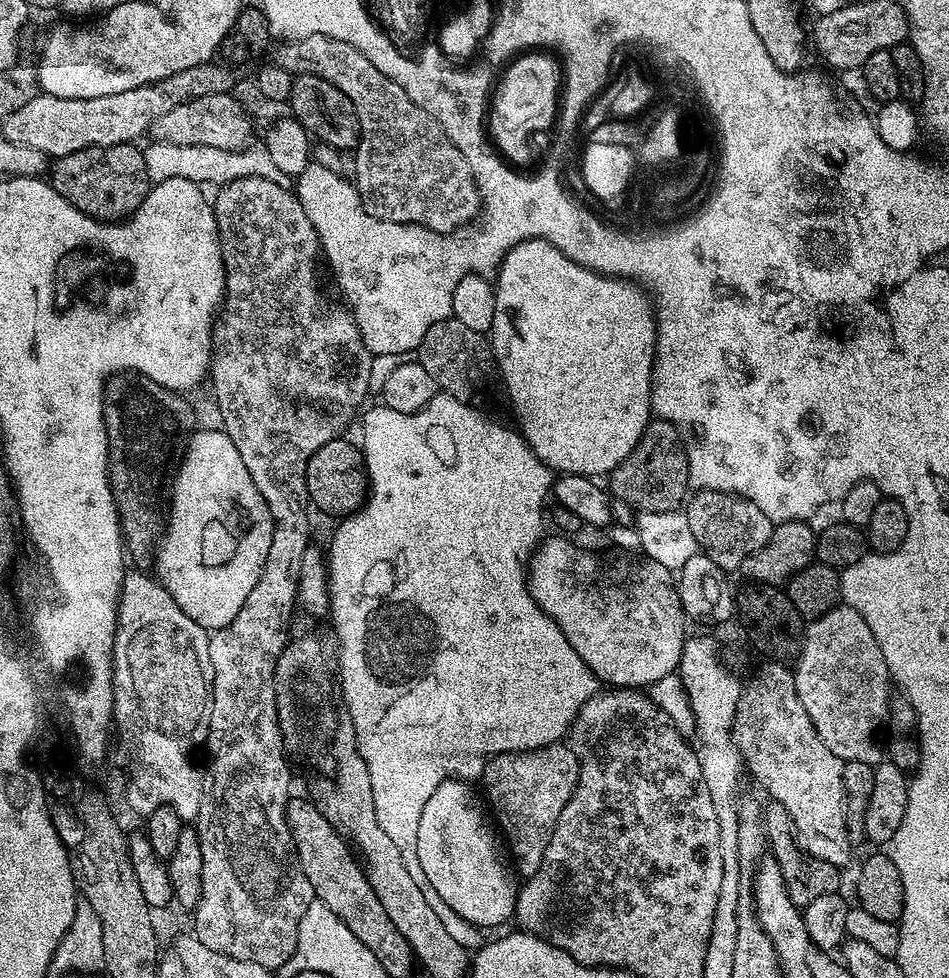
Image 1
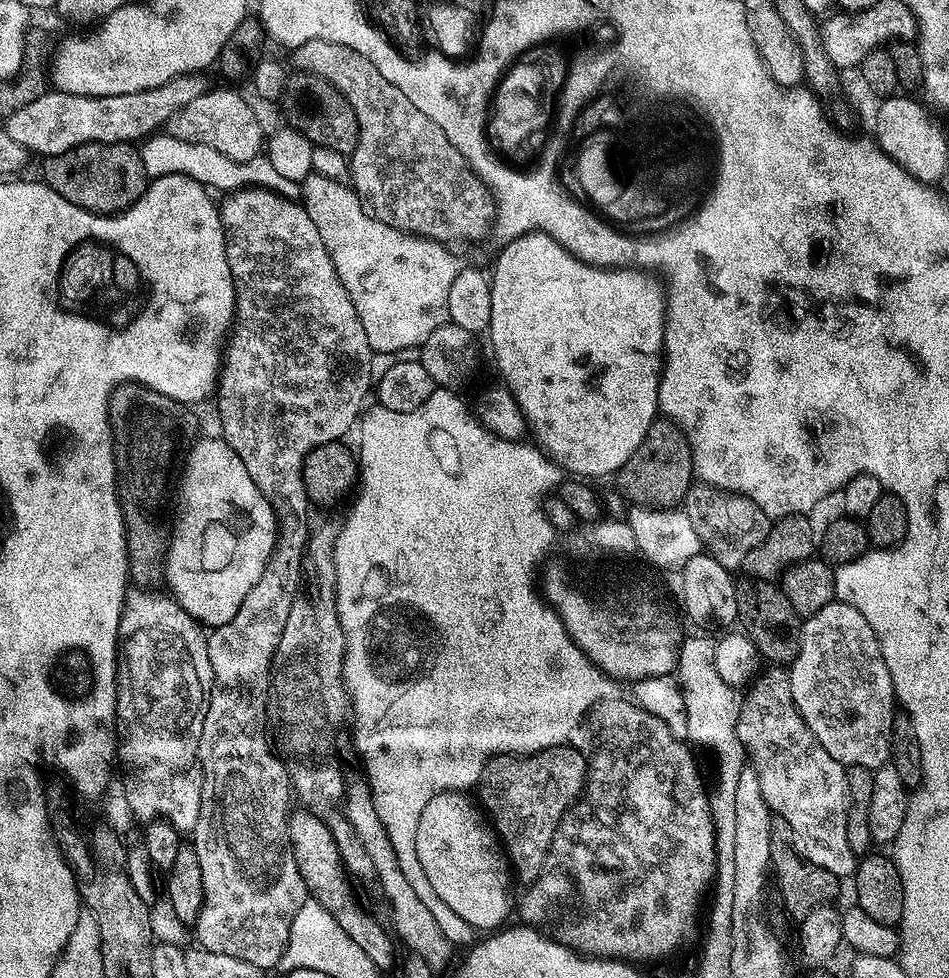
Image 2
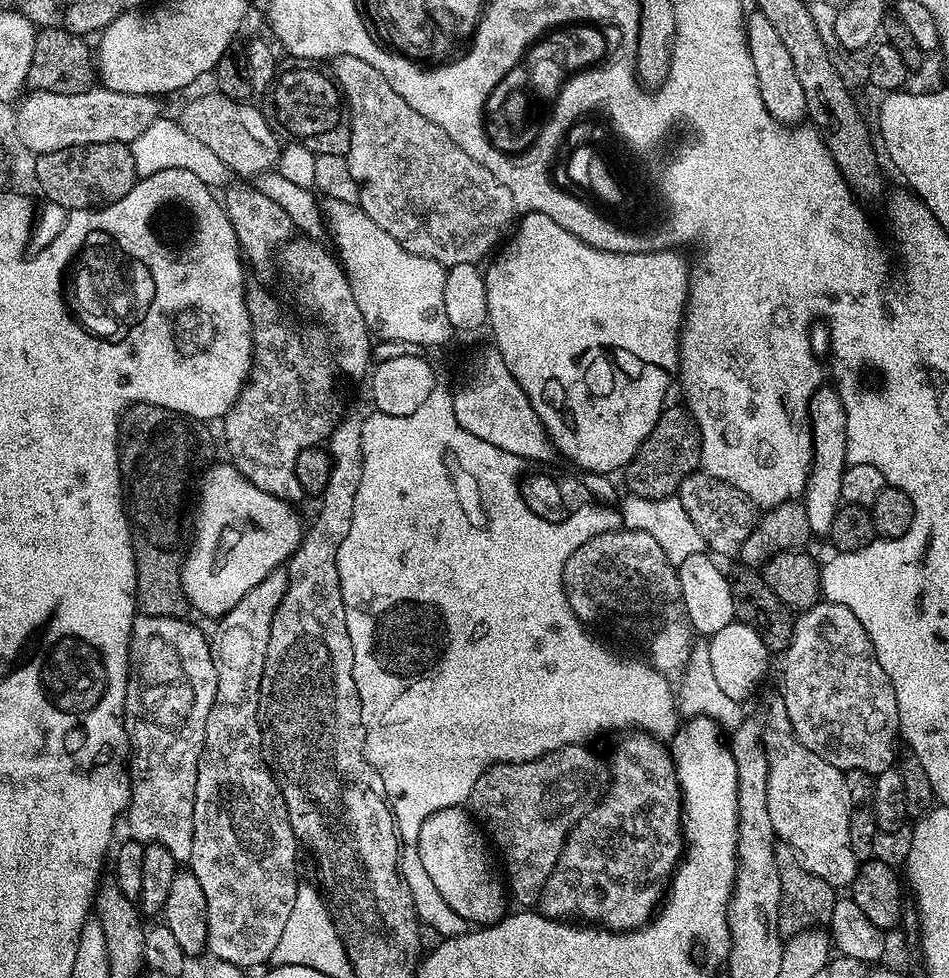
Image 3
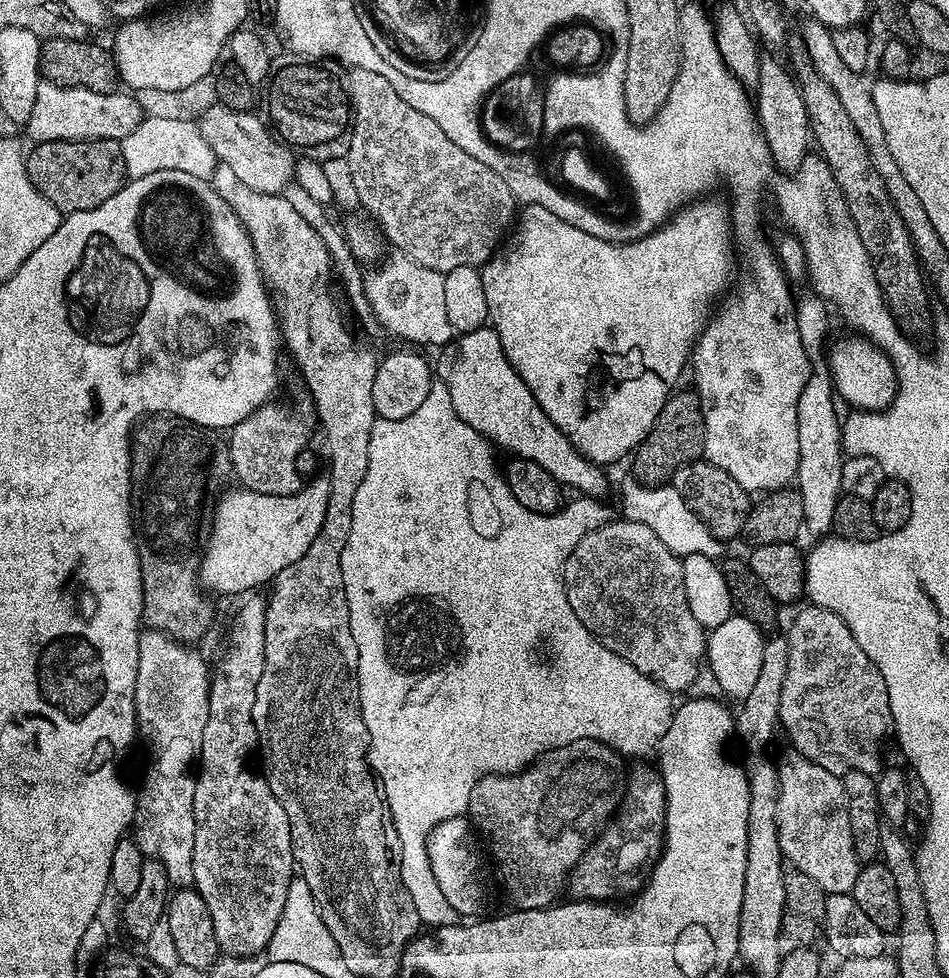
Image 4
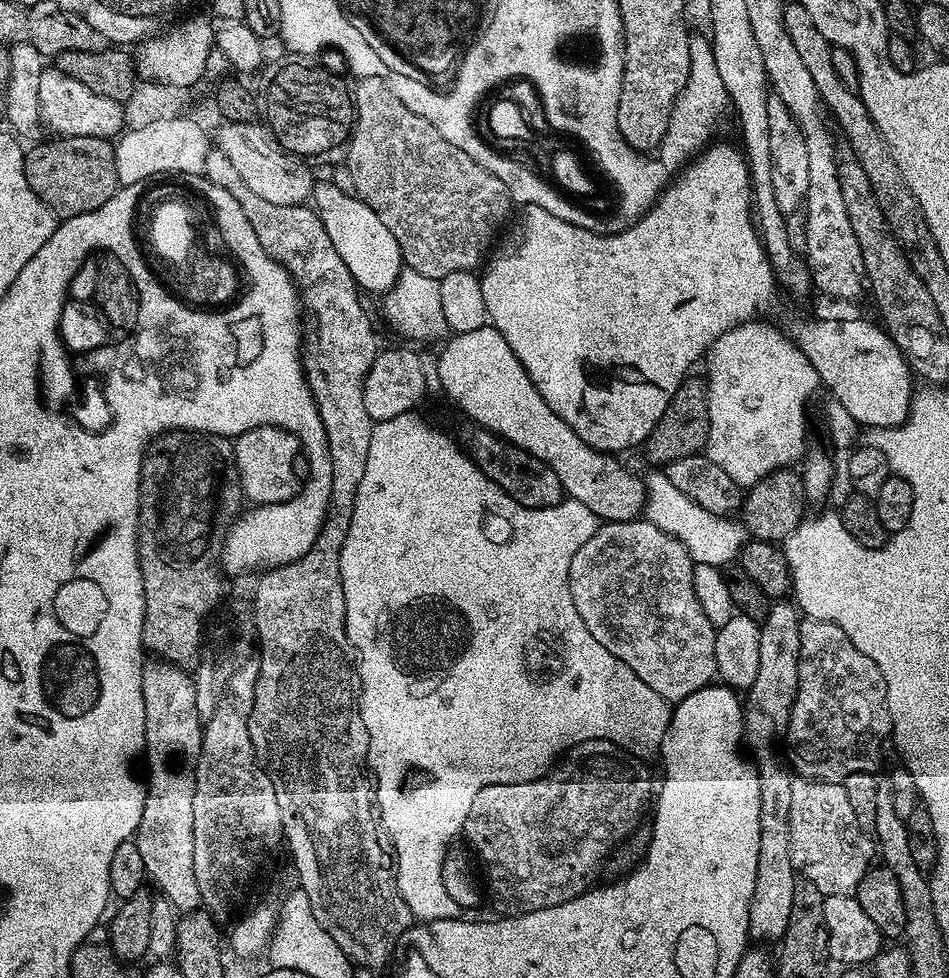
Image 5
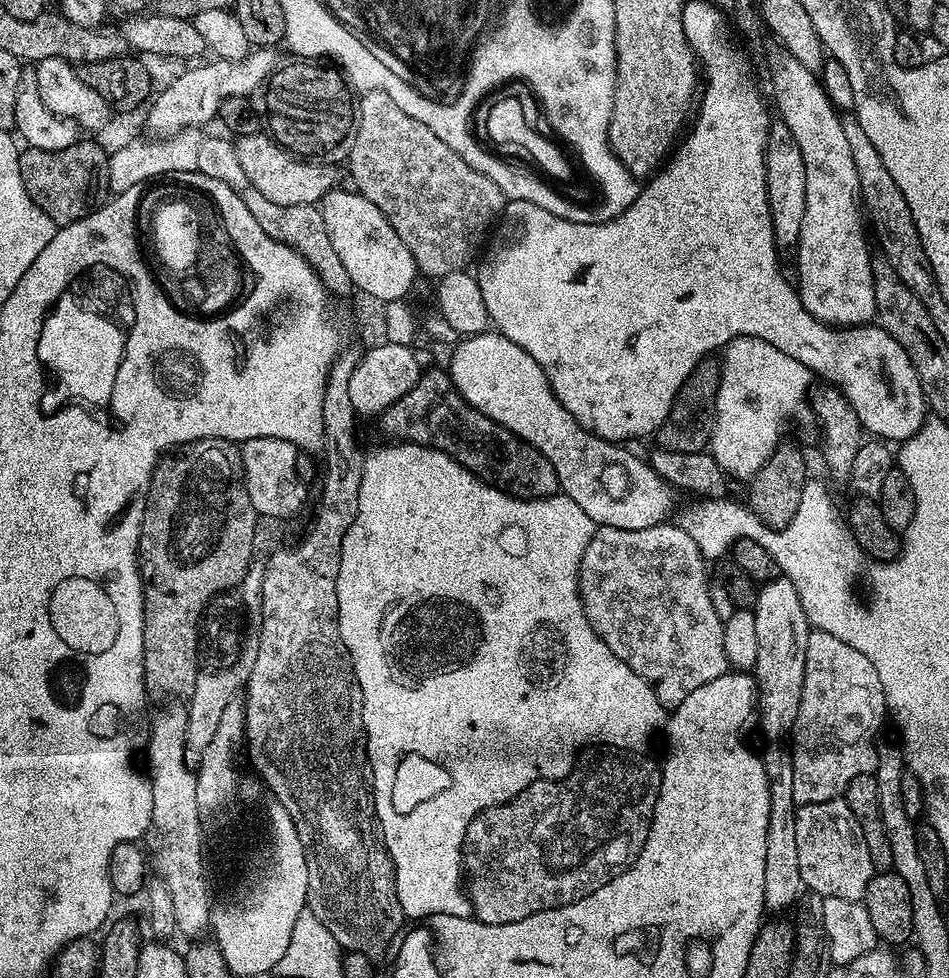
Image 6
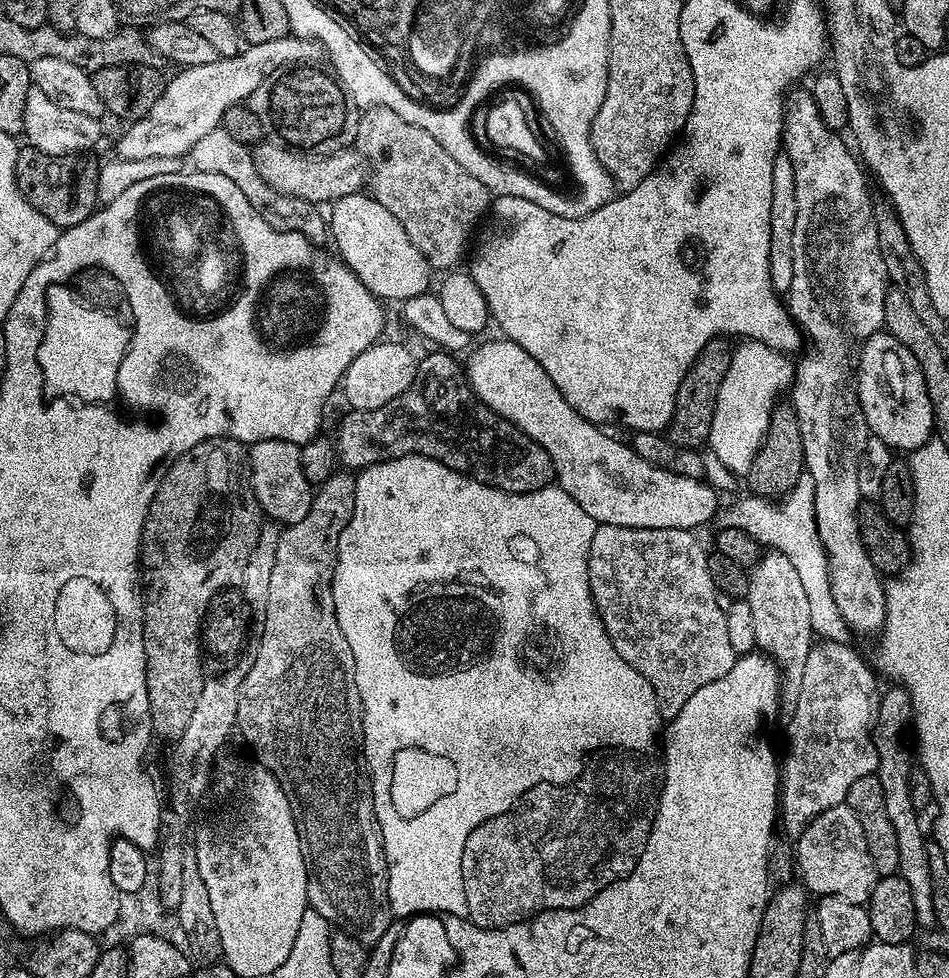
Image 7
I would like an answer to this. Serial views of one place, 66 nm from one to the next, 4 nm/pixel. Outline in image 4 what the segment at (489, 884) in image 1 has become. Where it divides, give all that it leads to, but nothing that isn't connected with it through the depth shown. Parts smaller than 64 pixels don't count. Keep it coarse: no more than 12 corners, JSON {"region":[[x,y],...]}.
{"region":[[469,821],[434,826],[426,842],[442,898],[461,918],[484,908],[481,845]]}

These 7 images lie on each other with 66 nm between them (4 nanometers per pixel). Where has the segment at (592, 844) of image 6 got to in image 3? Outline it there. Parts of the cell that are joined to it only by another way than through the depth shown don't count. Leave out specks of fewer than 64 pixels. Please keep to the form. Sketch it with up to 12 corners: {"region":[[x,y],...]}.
{"region":[[584,744],[473,780],[471,811],[532,906],[600,801]]}

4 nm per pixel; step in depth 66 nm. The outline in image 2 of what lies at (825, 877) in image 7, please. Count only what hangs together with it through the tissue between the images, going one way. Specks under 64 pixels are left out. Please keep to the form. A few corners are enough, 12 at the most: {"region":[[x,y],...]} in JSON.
{"region":[[761,671],[736,733],[804,859],[851,877],[845,765]]}

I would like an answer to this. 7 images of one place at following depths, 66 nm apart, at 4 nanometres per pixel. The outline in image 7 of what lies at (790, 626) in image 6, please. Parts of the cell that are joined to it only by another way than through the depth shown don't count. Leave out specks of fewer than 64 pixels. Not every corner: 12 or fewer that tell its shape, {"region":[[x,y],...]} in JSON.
{"region":[[786,554],[748,572],[756,648],[780,669],[791,714],[814,643],[810,602]]}

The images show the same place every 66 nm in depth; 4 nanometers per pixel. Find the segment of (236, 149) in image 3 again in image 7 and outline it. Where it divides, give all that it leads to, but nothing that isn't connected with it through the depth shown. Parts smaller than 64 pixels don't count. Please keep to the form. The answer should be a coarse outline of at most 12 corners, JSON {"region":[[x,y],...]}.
{"region":[[279,142],[251,149],[263,180],[324,206],[370,173],[352,148],[309,154]]}

